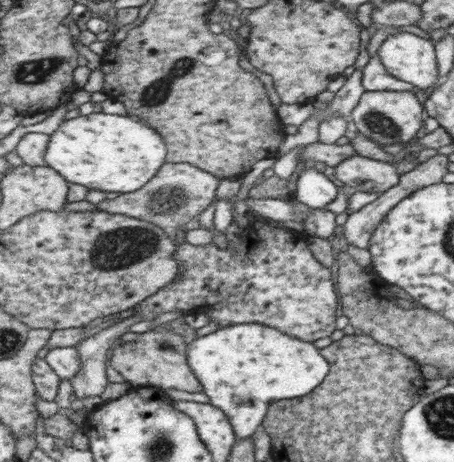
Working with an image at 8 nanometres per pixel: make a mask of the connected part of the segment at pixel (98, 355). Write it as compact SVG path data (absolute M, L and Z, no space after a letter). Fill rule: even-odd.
M137 314L116 319L115 324L88 338L83 337L83 340L75 345L79 354L79 371L69 381L76 404L83 397L99 396L104 391L108 382L105 368L108 364L110 345L123 333L129 333L129 327L137 321L141 321Z

